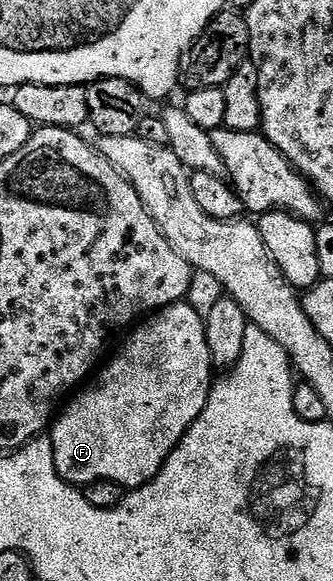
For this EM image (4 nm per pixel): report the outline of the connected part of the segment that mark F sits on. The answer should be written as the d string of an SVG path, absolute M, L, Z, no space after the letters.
M166 305L164 309L140 320L130 330L129 336L131 338L123 353L117 354L111 362L108 360L98 370L94 380L62 406L50 426L55 472L76 487L112 481L130 491L152 481L177 443L181 443L185 431L193 427L197 415L205 411L205 403L211 394L213 366L209 355L209 339L205 339L205 319L191 305Z

